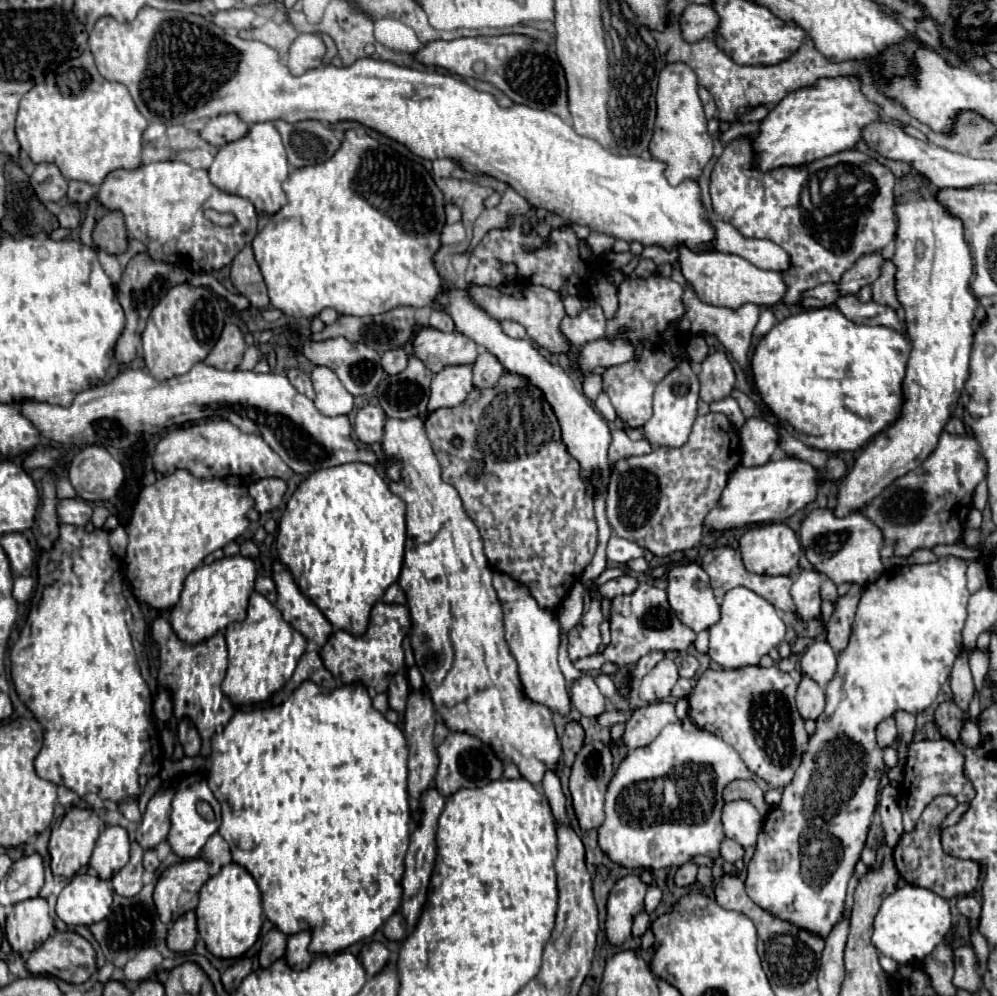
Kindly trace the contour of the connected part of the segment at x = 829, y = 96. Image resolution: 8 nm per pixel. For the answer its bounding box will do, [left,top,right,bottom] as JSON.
[752,79,880,171]

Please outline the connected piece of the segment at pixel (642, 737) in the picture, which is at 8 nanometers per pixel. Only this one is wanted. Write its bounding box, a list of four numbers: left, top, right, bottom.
[622,701,678,749]

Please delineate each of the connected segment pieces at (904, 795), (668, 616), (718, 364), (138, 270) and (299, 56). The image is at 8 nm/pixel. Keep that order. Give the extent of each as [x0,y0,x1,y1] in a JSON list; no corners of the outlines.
[[898,739,976,831],[574,581,696,671],[700,351,734,403],[114,253,188,365],[286,33,326,75]]

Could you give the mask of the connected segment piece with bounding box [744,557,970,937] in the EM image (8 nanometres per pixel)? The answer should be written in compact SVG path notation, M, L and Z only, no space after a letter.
M942 557L926 565L904 565L898 567L898 573L896 569L888 569L876 583L864 589L852 635L846 649L838 655L834 679L826 685L826 709L816 719L816 731L808 739L794 779L782 789L780 805L772 807L766 815L754 855L746 865L746 893L762 909L820 937L828 937L828 931L840 919L846 885L864 849L876 811L878 785L884 775L884 751L876 743L876 725L900 709L922 713L934 703L962 651L968 597L966 561L958 557Z

